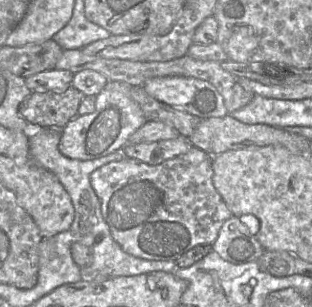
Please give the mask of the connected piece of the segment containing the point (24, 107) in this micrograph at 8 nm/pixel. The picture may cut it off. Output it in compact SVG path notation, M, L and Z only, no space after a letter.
M73 86L64 89L31 92L19 108L32 128L63 129L78 115L85 95Z

